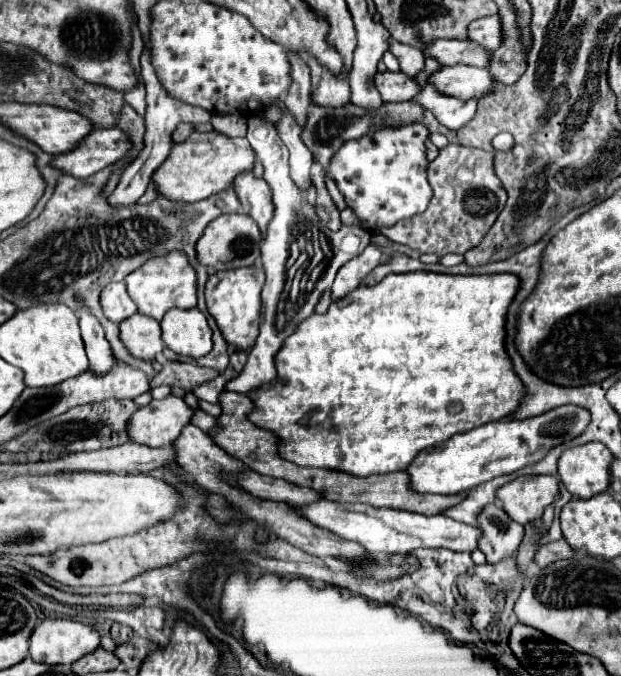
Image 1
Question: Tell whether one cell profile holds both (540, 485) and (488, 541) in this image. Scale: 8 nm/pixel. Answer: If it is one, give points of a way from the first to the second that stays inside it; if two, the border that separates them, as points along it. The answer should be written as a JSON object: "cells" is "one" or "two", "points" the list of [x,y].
{"cells":"two","points":[[496,502],[500,503],[503,510],[506,510],[507,514],[510,514],[510,517],[515,519],[515,522],[524,525]]}

